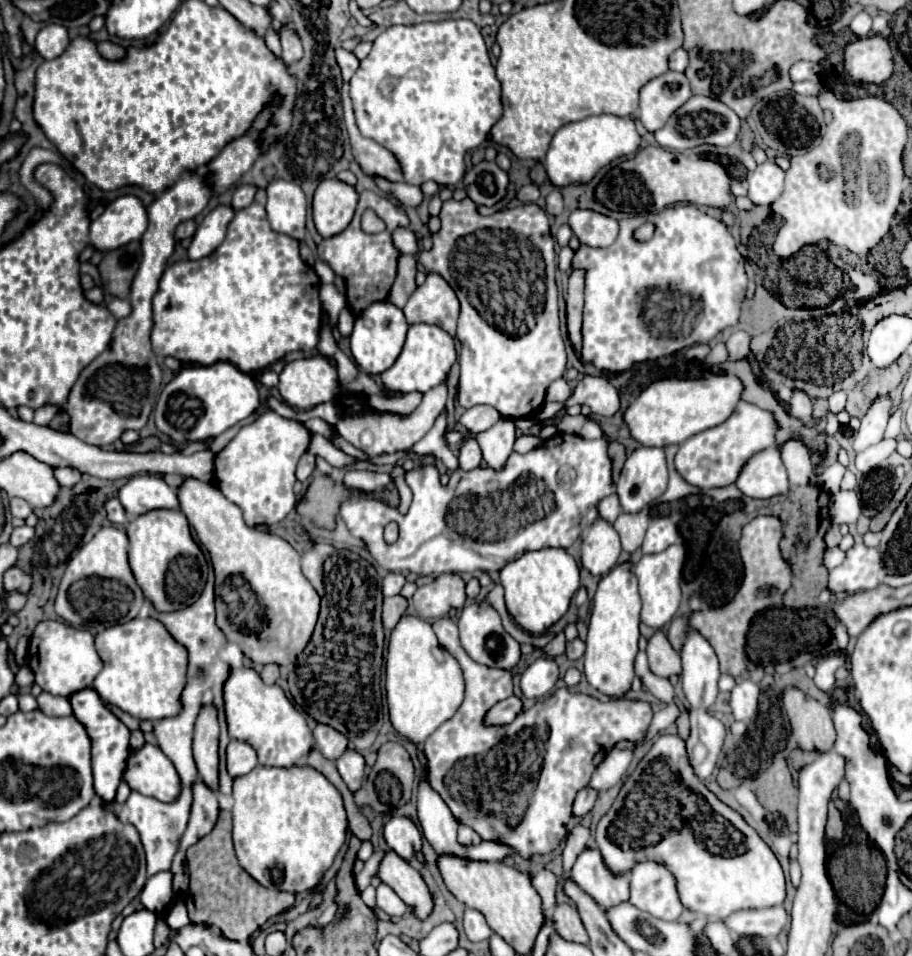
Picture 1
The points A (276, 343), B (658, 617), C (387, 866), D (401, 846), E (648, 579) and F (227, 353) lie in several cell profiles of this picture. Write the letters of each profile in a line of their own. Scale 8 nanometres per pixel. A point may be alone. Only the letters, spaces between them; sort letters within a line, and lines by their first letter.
A F
B E
C
D

